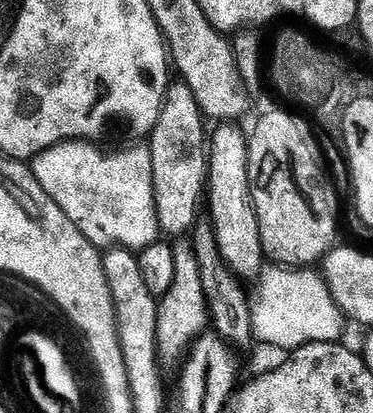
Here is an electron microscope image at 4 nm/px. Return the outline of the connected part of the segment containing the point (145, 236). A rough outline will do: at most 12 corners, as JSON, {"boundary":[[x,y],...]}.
{"boundary":[[66,140],[44,194],[95,246],[160,240],[149,147]]}

